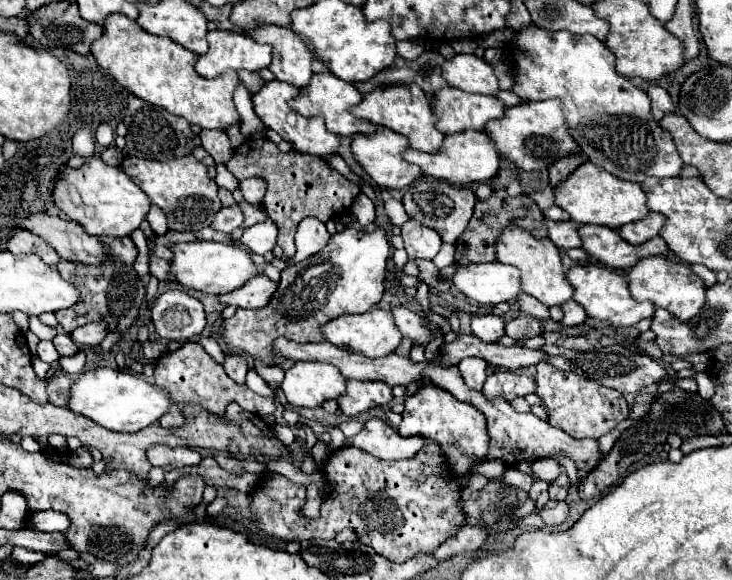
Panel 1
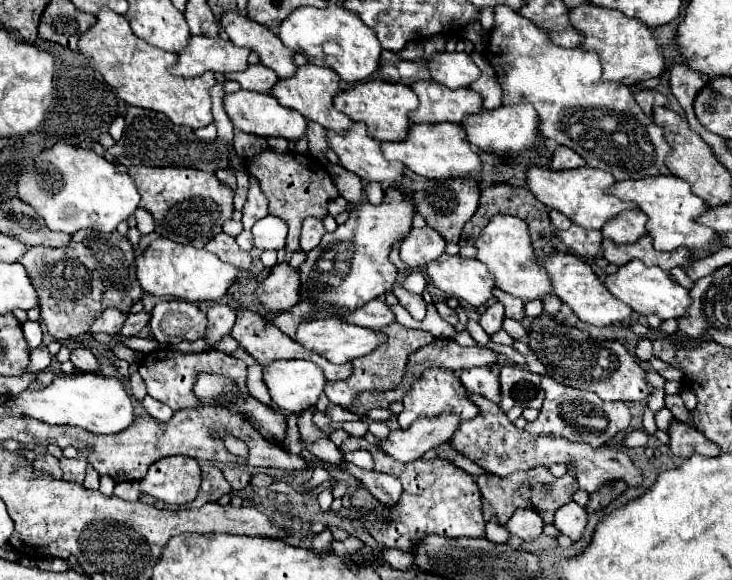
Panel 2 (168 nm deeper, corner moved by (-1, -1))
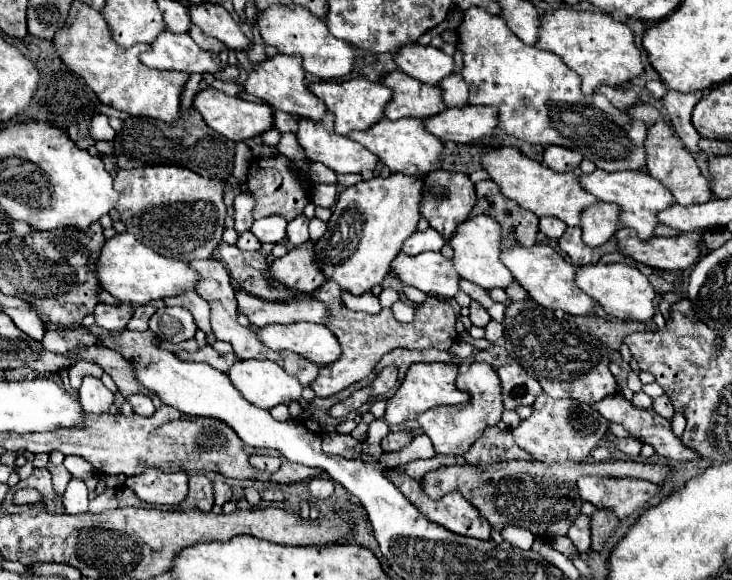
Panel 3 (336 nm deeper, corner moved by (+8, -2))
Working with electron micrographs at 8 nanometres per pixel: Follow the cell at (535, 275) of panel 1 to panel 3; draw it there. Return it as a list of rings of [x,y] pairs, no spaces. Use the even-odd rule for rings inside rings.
[[[477,215],[475,219],[463,221],[453,239],[449,241],[449,245],[453,247],[453,261],[457,265],[457,273],[471,281],[477,283],[485,289],[507,289],[511,283],[515,283],[515,277],[509,273],[509,269],[501,263],[501,251],[503,251],[503,243],[501,243],[501,225],[489,217],[489,215]]]

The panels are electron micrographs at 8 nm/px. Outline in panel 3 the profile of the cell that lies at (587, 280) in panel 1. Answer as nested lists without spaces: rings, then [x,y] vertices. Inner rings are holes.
[[[533,245],[533,247],[525,247],[525,249],[505,249],[503,259],[505,267],[515,275],[517,283],[521,283],[533,301],[537,301],[539,305],[547,307],[547,309],[561,309],[565,313],[571,315],[595,315],[595,307],[597,303],[585,295],[577,285],[575,285],[575,265],[571,265],[569,261],[565,261],[553,247],[549,245]]]

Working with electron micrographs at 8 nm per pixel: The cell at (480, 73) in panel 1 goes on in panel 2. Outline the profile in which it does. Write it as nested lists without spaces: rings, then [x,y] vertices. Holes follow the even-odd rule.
[[[436,52],[426,60],[430,76],[434,82],[448,88],[468,88],[480,70],[466,52]]]

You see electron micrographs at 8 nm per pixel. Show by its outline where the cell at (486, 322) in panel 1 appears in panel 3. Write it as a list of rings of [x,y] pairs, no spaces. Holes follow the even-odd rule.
[[[473,301],[471,303],[471,307],[469,307],[469,319],[471,319],[471,323],[473,325],[477,325],[477,327],[487,327],[487,323],[491,321],[491,317],[489,317],[489,313],[477,303],[477,301]]]

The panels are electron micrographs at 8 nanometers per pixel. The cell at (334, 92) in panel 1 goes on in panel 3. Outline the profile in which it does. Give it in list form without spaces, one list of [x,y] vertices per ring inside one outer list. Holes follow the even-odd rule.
[[[277,55],[273,59],[267,59],[259,65],[255,65],[255,71],[249,73],[247,83],[245,83],[245,91],[263,99],[265,103],[269,103],[273,109],[281,109],[311,121],[321,121],[323,115],[327,113],[325,103],[321,99],[317,99],[309,87],[305,85],[305,69],[303,69],[303,61],[297,55]]]

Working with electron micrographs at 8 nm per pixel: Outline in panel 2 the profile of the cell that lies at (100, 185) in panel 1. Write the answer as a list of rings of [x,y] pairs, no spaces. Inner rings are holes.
[[[66,142],[44,148],[34,160],[22,160],[16,192],[22,202],[44,218],[50,230],[66,234],[74,234],[82,228],[112,232],[118,222],[134,214],[140,204],[140,194],[128,174],[118,174],[112,162],[104,160],[94,150],[76,148]]]

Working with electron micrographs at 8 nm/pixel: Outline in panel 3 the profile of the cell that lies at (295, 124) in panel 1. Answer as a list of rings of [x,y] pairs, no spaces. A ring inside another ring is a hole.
[[[207,87],[205,91],[199,91],[193,99],[193,107],[203,115],[205,123],[215,129],[217,133],[221,133],[223,137],[231,139],[231,141],[247,141],[253,139],[257,135],[267,133],[269,129],[275,127],[275,117],[273,117],[273,109],[267,103],[255,103],[255,101],[245,101],[241,97],[231,97],[225,95],[223,91],[211,89]]]

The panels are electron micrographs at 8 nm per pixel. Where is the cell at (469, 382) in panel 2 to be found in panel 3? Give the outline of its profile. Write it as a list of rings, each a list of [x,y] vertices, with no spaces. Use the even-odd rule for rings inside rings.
[[[471,363],[459,367],[456,386],[459,390],[469,393],[471,399],[467,403],[457,407],[435,407],[415,417],[415,425],[433,441],[433,449],[437,453],[463,455],[481,437],[487,425],[497,425],[501,421],[501,383],[497,381],[497,373],[489,363]]]

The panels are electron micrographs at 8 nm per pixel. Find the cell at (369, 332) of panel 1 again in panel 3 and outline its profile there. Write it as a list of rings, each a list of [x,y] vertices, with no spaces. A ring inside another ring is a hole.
[[[291,323],[291,325],[265,325],[259,333],[261,341],[275,351],[293,351],[319,365],[331,365],[341,357],[341,343],[335,333],[325,325]]]

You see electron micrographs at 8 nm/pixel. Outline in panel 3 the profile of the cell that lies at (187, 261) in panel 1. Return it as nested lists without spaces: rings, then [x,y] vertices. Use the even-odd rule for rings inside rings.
[[[121,233],[105,241],[105,249],[97,261],[97,277],[105,291],[129,305],[147,305],[185,291],[197,291],[197,283],[201,281],[201,275],[187,261],[161,257],[153,249],[139,243],[131,233]]]

